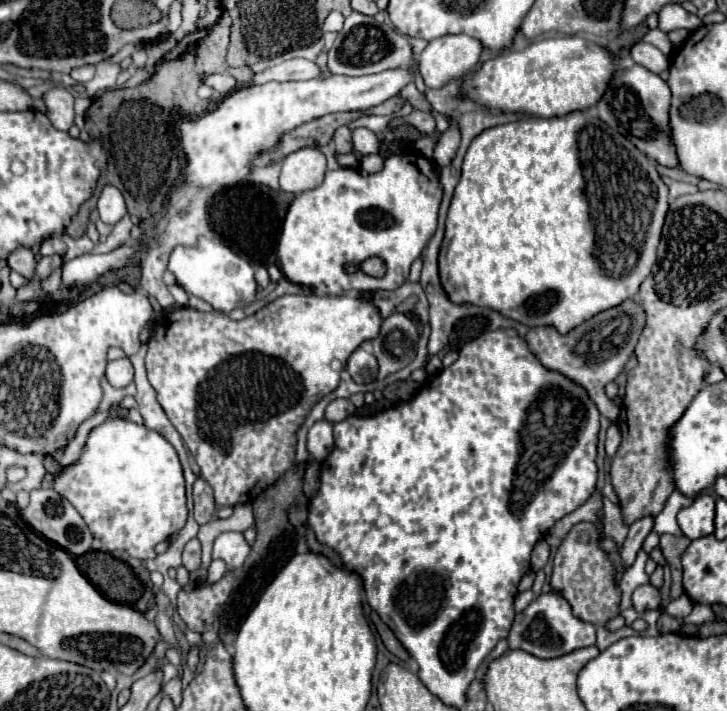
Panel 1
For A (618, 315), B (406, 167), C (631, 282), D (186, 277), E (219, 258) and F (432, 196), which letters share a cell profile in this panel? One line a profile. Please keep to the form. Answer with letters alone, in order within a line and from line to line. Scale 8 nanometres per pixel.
A
B F
C
D E

